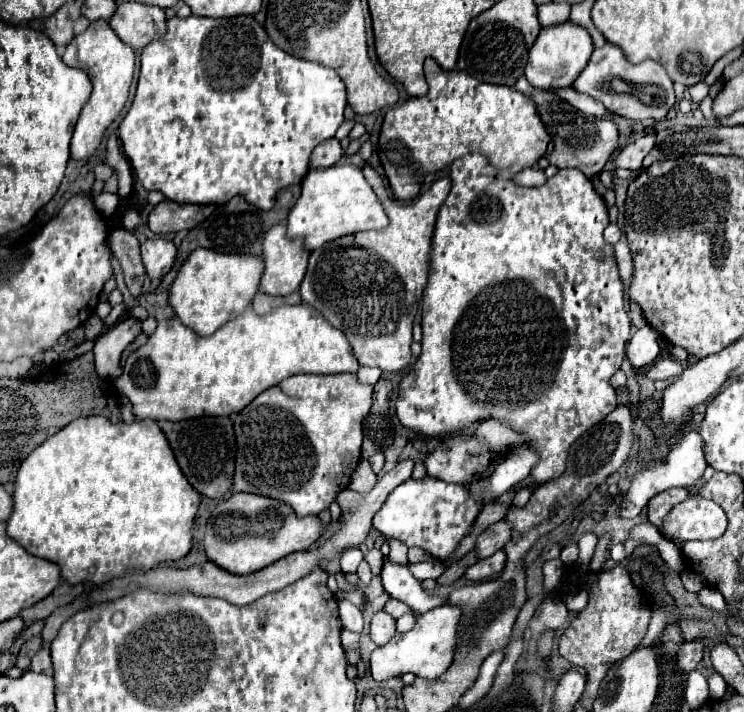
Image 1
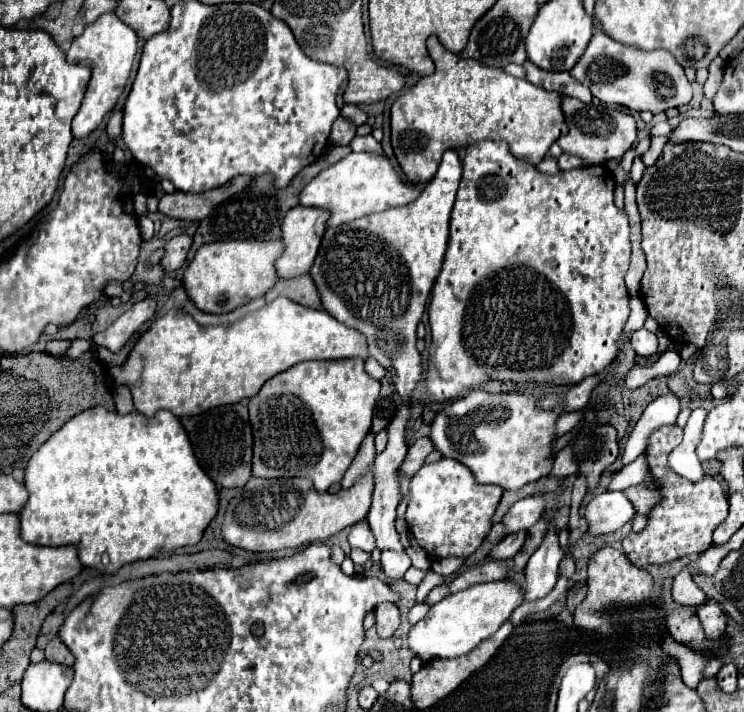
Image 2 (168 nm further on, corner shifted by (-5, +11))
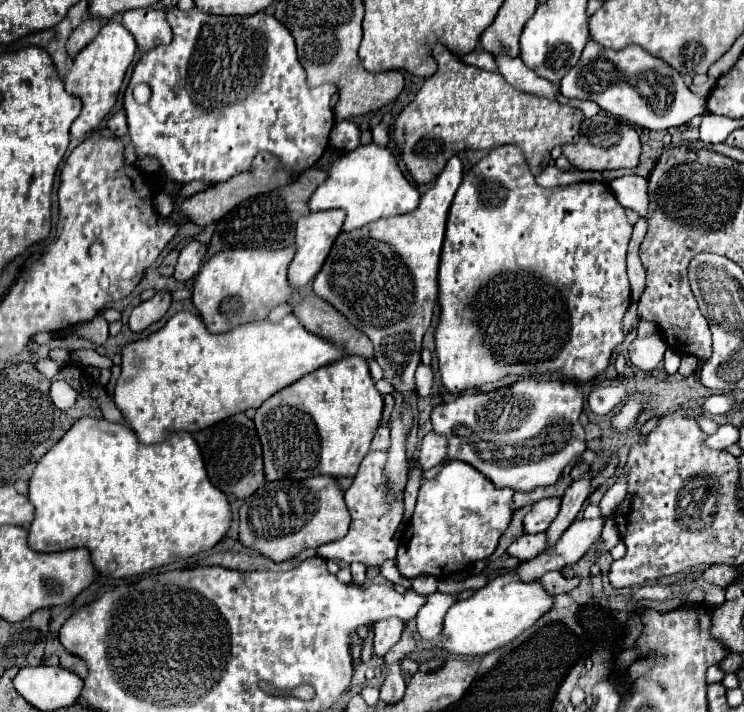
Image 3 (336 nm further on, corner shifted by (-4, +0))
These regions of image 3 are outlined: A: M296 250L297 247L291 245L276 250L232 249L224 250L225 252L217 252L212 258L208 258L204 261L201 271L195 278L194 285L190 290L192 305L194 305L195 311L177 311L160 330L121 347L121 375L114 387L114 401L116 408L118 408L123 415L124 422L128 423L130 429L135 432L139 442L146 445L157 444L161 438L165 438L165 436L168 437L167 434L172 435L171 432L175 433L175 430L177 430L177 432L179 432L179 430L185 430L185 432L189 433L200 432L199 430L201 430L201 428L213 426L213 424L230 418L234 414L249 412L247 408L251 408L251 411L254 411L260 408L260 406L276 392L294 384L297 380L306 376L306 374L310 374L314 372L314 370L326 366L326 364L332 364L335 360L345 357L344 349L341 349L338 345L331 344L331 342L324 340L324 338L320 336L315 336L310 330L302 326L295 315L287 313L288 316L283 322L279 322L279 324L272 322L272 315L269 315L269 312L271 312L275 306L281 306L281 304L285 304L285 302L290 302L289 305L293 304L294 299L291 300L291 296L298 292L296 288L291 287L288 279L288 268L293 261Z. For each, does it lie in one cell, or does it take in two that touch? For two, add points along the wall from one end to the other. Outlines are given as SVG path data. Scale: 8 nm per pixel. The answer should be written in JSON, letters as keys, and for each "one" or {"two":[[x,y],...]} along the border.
{"A":{"two":[[194,311],[204,325],[213,333],[228,330],[242,323],[270,318]]}}

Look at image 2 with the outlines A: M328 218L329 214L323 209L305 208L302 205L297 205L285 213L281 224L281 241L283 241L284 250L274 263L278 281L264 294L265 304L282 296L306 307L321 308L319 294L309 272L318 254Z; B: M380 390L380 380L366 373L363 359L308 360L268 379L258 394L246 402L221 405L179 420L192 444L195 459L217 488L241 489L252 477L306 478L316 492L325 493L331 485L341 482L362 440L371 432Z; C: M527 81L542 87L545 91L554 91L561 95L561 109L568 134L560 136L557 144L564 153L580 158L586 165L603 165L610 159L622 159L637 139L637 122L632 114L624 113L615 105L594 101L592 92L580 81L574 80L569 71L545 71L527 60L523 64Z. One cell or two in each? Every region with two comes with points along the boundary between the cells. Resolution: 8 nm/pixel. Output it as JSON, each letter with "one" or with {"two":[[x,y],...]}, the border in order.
{"A":{"two":[[308,274],[299,274],[291,278],[278,278]]},"B":{"two":[[246,402],[249,424],[252,430],[252,456],[250,463],[250,473],[252,476]]},"C":{"two":[[561,96],[567,95],[585,102],[593,101]]}}

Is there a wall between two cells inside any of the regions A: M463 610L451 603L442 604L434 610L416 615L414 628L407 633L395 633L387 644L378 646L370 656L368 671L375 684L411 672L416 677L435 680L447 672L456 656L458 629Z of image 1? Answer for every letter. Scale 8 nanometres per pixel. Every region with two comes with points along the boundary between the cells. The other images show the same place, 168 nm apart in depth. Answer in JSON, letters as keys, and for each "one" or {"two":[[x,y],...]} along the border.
{"A":"one"}

